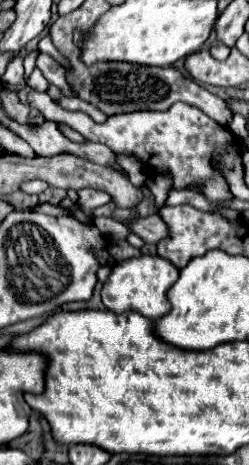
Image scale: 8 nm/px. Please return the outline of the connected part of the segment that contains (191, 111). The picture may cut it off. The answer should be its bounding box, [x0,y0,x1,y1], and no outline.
[18,87,232,201]

